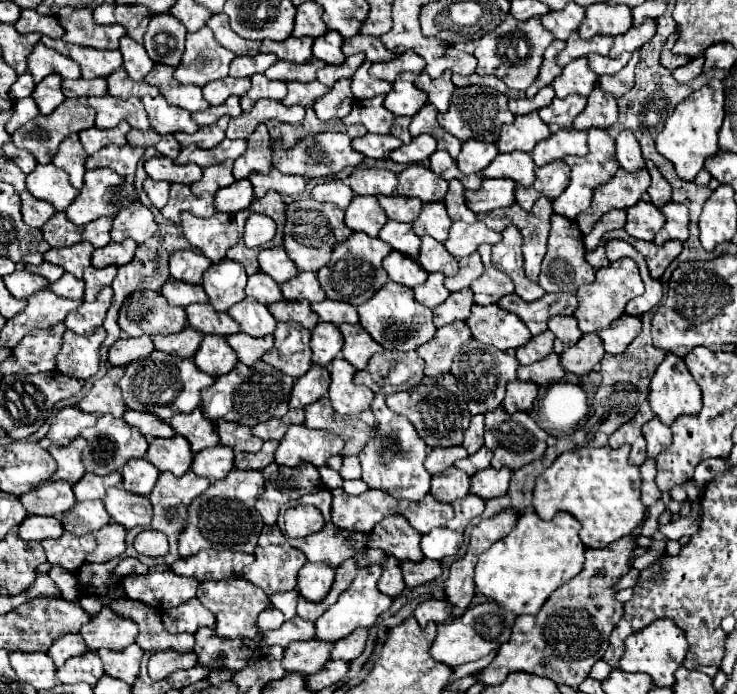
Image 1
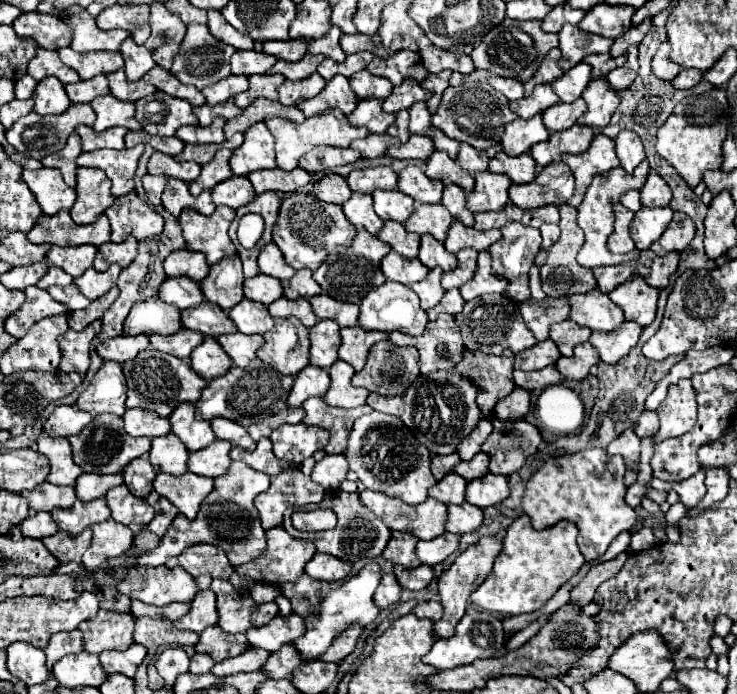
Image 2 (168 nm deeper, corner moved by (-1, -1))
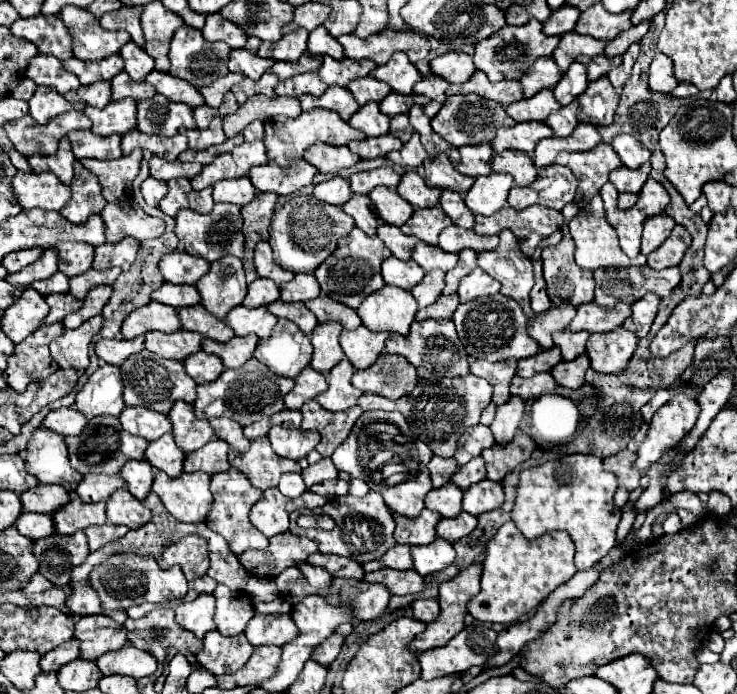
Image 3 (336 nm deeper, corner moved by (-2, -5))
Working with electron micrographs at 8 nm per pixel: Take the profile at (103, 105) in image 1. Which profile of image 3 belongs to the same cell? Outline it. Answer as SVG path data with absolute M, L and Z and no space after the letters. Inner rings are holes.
M135 100L109 102L105 108L87 106L85 114L93 122L91 132L97 136L111 136L111 134L123 136L125 132L131 132L137 126Z

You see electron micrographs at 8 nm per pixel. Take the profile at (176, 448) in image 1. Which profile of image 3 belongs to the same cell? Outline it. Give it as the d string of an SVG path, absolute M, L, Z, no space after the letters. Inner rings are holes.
M167 434L155 442L149 444L145 450L145 458L155 466L157 470L165 472L171 478L177 478L183 474L183 462L185 462L185 452L175 444L173 434Z

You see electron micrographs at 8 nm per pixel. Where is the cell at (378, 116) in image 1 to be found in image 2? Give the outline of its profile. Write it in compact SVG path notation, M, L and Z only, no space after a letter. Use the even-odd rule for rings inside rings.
M370 98L370 100L360 100L356 110L348 114L348 120L354 126L366 126L370 132L382 134L394 122L394 114L382 110L382 100Z

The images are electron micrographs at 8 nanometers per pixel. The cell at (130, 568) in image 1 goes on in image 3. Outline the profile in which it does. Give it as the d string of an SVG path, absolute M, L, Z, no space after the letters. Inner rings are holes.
M229 468L229 470L225 470L225 472L219 472L219 474L211 476L211 492L213 492L213 508L211 508L211 512L207 514L205 524L207 524L213 532L221 534L221 536L227 540L231 552L239 556L239 554L243 554L245 550L251 550L251 548L255 548L255 550L267 548L267 544L269 544L267 536L263 536L263 534L249 522L249 510L251 510L251 506L261 498L263 492L261 492L259 488L255 488L255 486L247 480L247 476L245 476L243 472L239 472L237 468Z

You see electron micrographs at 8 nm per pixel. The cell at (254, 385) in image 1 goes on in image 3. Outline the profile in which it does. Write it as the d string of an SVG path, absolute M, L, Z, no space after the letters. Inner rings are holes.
M251 358L237 370L225 370L215 382L197 386L197 400L193 404L197 418L231 418L241 426L251 426L255 420L269 418L285 408L283 398L293 390L291 378L281 378L273 374L265 364Z

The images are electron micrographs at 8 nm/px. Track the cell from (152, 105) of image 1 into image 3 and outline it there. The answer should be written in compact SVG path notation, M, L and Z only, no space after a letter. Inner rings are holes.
M161 94L137 102L137 130L143 134L175 136L177 128L195 128L193 110L187 104L171 102Z

